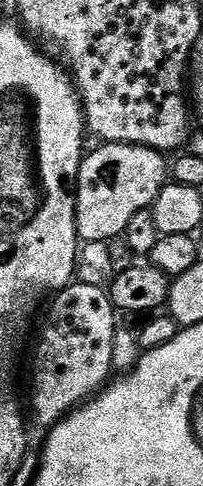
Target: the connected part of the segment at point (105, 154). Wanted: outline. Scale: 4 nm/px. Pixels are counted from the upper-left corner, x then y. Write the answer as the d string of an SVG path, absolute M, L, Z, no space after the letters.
M103 143L84 158L79 170L79 185L75 188L75 212L80 240L106 243L126 232L129 220L139 211L146 211L154 203L169 179L169 159L164 152L148 147L131 147L127 143Z

